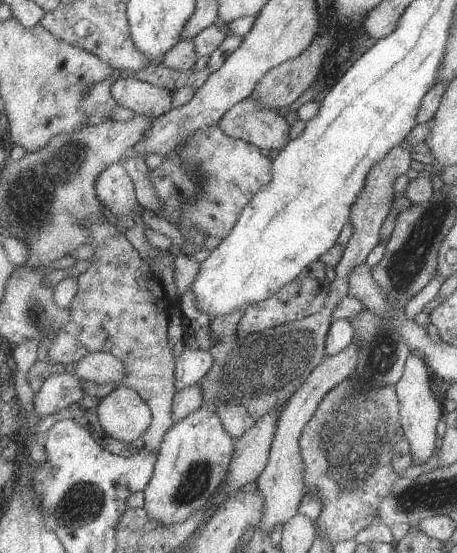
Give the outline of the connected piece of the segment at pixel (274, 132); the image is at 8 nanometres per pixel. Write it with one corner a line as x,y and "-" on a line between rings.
253,95
236,104
219,121
220,129
260,149
284,149
290,139
290,123
278,111
264,109

